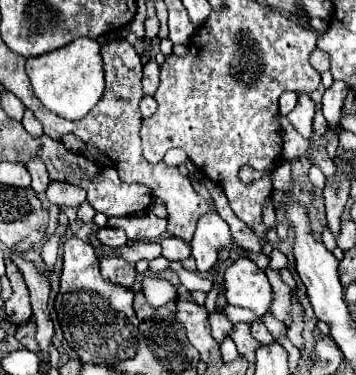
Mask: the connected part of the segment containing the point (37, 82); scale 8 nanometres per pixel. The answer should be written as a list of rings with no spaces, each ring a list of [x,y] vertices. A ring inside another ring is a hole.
[[[77,38],[65,48],[35,56],[27,60],[27,76],[31,80],[35,96],[45,108],[59,114],[65,120],[81,120],[101,100],[105,78],[101,46],[93,38]]]

